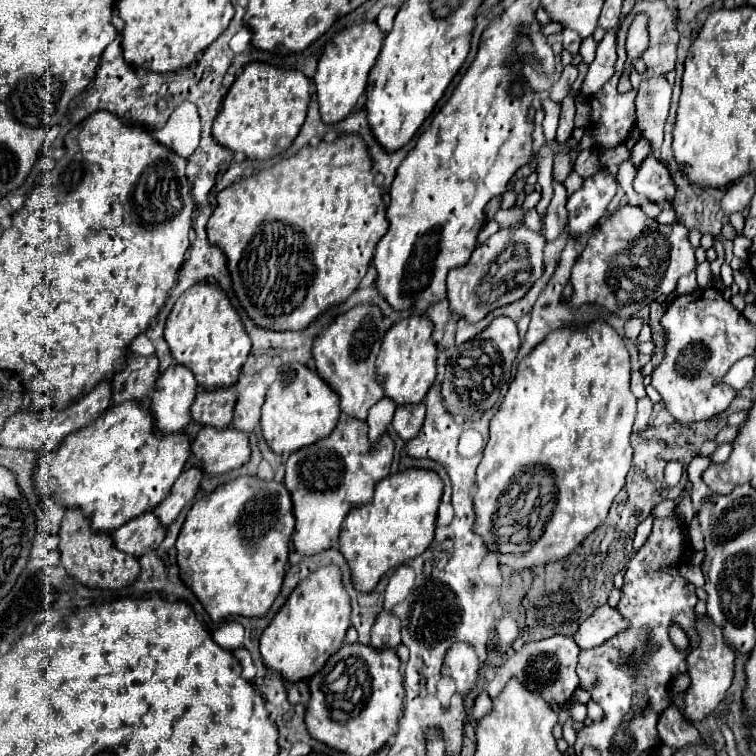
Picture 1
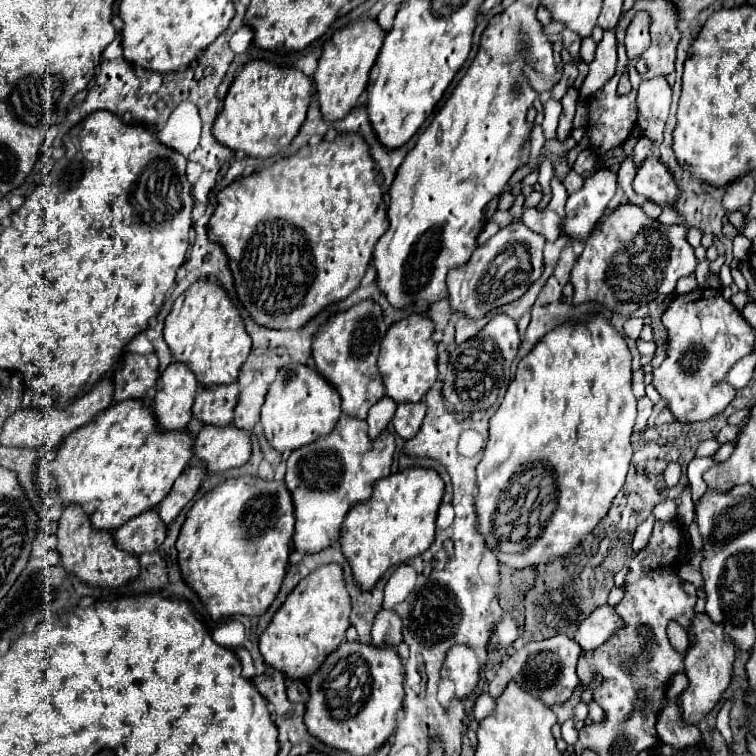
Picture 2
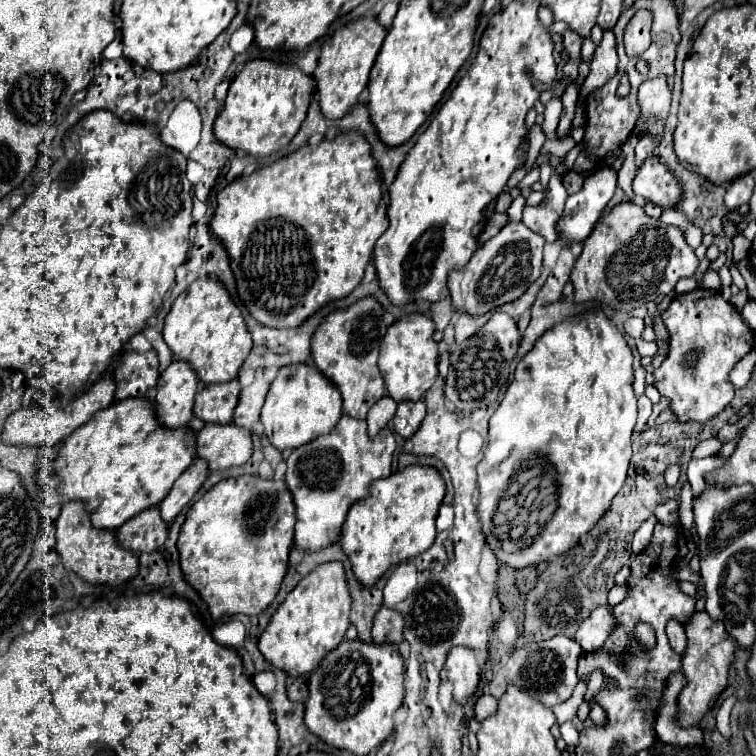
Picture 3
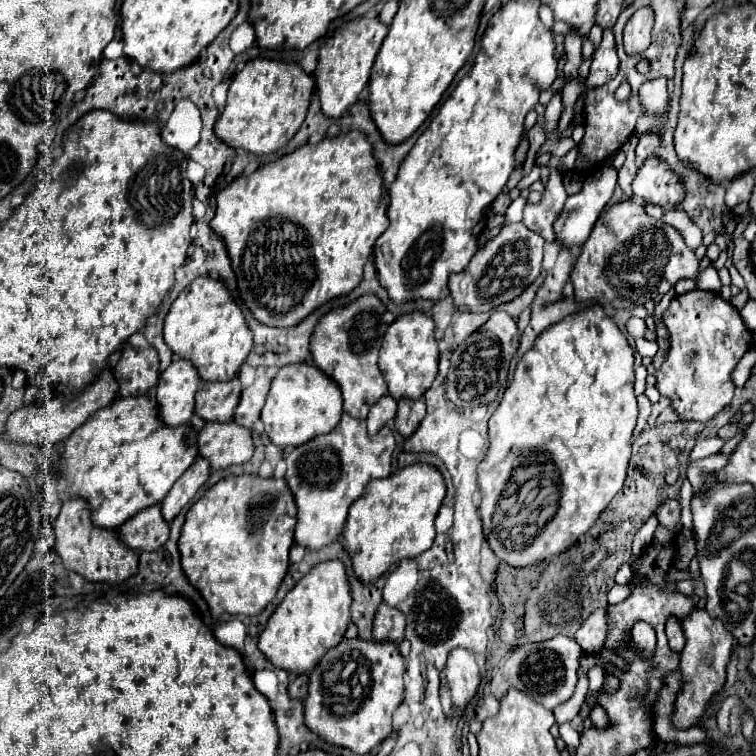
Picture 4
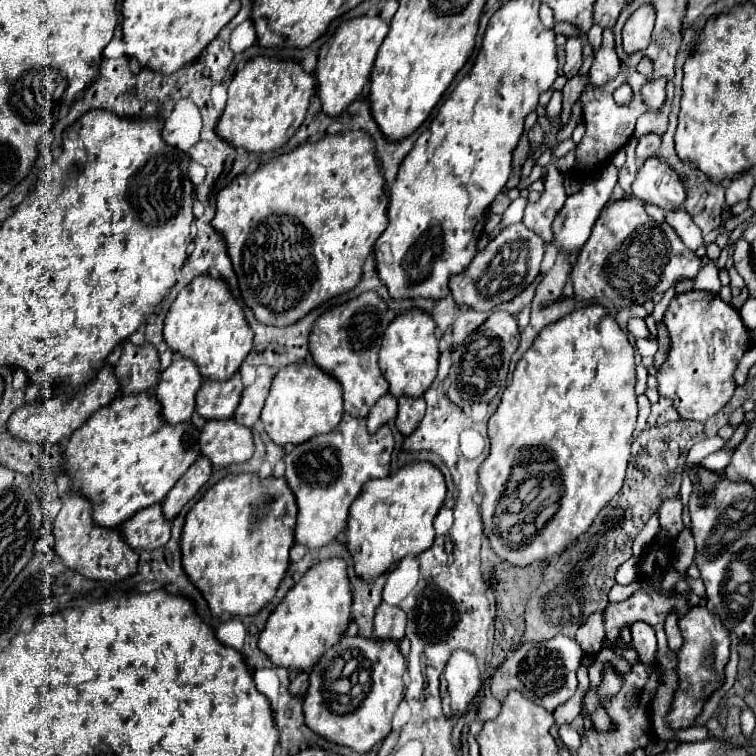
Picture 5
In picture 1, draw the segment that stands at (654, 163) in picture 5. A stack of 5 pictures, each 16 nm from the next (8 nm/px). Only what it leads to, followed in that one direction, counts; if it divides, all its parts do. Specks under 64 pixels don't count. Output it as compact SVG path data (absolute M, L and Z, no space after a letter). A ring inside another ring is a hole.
M648 156L640 168L638 168L638 174L634 178L634 190L656 202L656 204L662 204L662 202L672 202L674 196L676 196L676 184L666 168L666 164L662 164L658 158L654 156Z

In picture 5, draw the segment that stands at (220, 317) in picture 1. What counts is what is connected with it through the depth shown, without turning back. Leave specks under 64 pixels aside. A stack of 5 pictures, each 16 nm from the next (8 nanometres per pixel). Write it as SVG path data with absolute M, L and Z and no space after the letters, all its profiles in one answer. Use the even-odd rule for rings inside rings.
M206 274L194 278L172 302L164 320L164 340L174 352L192 358L204 378L228 380L252 350L252 328L230 286Z

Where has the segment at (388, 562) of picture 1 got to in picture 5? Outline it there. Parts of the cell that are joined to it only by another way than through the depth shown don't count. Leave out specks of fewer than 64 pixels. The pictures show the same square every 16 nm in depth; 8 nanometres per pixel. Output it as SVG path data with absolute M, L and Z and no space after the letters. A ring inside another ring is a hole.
M410 462L410 464L402 466L400 470L396 470L394 474L390 474L388 478L376 478L376 480L370 480L368 484L364 484L362 494L354 500L354 504L350 508L350 518L348 518L348 526L346 526L346 530L348 530L346 546L354 558L356 572L360 572L360 576L364 576L364 580L374 580L376 576L386 572L392 564L400 562L404 556L408 556L408 554L416 556L416 554L428 550L434 542L432 522L434 522L438 510L442 508L444 498L446 498L444 476L430 462Z

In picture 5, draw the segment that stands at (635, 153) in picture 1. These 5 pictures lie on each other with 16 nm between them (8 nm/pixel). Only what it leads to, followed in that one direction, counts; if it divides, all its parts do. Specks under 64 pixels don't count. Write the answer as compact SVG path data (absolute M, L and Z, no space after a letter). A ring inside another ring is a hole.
M646 134L646 136L642 136L638 140L638 146L636 146L636 156L640 160L646 160L646 158L654 156L656 150L660 148L660 142L662 142L662 138L658 134Z

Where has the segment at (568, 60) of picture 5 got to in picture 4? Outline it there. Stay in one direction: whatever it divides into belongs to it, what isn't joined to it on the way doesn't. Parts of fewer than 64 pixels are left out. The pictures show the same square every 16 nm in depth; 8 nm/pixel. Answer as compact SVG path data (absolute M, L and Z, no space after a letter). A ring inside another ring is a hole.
M571 33L564 35L565 37L565 51L566 51L566 64L564 64L564 76L576 78L578 76L578 68L582 64L582 43L583 39L579 34Z

